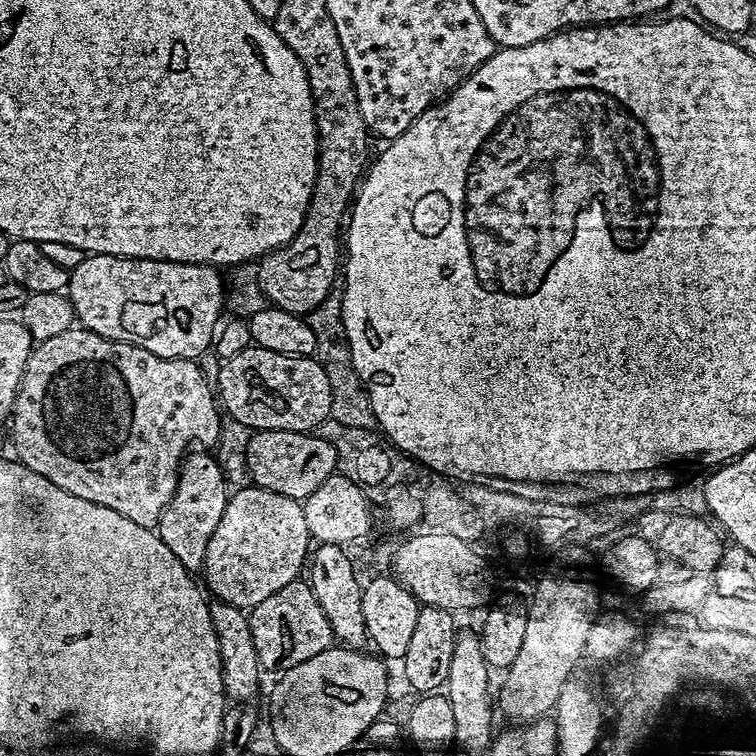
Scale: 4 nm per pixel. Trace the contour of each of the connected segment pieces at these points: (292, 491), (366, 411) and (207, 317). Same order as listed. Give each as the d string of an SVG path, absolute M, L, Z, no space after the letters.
M263 430L253 431L246 446L246 466L251 476L251 483L257 488L265 488L274 494L282 494L291 500L304 501L307 496L314 494L326 478L330 478L336 472L336 455L334 446L326 442L318 434L312 432L291 432L290 430Z
M317 310L311 313L310 323L316 339L315 359L324 365L326 378L330 378L330 417L342 422L342 426L358 426L359 428L377 427L376 415L370 406L368 391L364 389L358 370L354 370L352 355L348 349L348 339L344 329L344 321L339 315Z
M95 254L85 255L82 262L78 262L76 268L68 273L68 287L66 295L69 302L74 306L76 319L89 332L105 336L111 340L121 340L127 344L138 346L142 350L150 350L150 354L162 358L174 358L175 360L196 360L209 351L214 337L221 323L220 312L225 311L226 280L219 276L217 269L210 264L187 264L186 262L166 262L165 260L131 260L128 256L98 256Z

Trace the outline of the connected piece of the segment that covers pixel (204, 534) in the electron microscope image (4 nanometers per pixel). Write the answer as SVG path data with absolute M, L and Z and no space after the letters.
M192 450L185 455L180 465L174 498L170 498L166 510L162 510L158 525L160 540L170 546L170 554L174 554L174 558L178 558L178 562L182 562L182 566L193 574L199 573L204 567L206 546L210 546L210 537L214 535L214 530L218 530L218 522L222 522L230 495L215 455L207 456L204 452L207 451Z

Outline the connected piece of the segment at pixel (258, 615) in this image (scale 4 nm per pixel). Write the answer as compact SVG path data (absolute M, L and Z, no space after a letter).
M304 578L282 586L282 590L270 594L266 602L258 602L258 606L248 612L248 621L250 634L254 634L254 650L258 650L258 662L264 670L293 668L334 644L330 618L326 618L311 584Z

